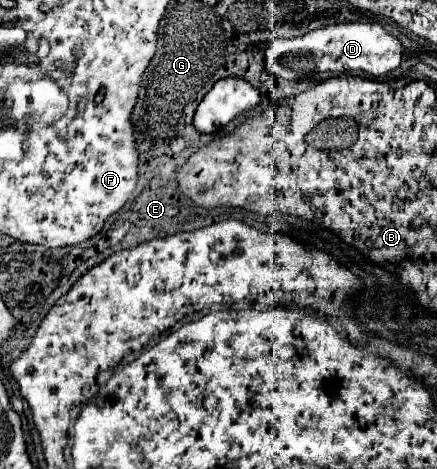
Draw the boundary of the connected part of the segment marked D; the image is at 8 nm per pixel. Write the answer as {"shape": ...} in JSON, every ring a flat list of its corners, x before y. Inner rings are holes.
{"shape":[[344,22,344,24,332,24,314,32,306,32,304,36,292,38,292,40,274,40,270,48,266,50,266,70,274,74,276,78,284,80,302,80,310,74,322,74,322,72,343,73,343,75,363,76,370,75,374,78,388,74,400,66,402,60,402,44,398,38,384,32,380,24,362,24,362,22]]}

